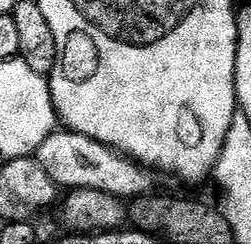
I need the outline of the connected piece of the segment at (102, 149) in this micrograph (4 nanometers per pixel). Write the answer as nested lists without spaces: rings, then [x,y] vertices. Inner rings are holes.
[[[57,129],[36,151],[34,156],[40,162],[42,169],[50,175],[57,187],[68,191],[78,189],[98,189],[102,193],[110,193],[114,197],[131,201],[149,194],[153,190],[151,170],[145,169],[134,159],[113,151],[104,143],[86,137],[82,133],[74,133],[67,129]]]

